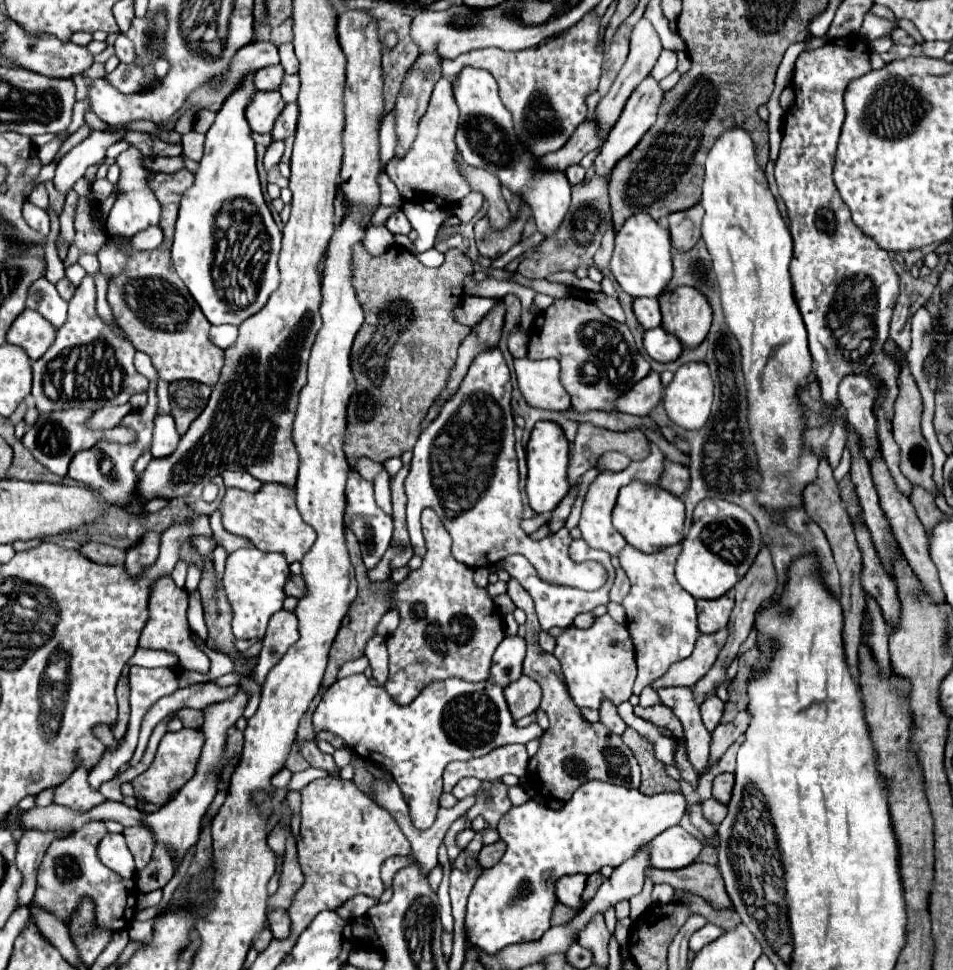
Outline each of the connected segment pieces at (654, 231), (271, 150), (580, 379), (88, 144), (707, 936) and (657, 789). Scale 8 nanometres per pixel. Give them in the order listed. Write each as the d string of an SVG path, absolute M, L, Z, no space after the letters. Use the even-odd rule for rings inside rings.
M648 213L628 217L616 233L616 247L610 259L610 271L618 285L632 297L658 297L672 279L670 233L660 227Z
M276 141L276 143L272 143L272 145L268 147L268 151L266 151L264 167L266 167L266 169L270 169L270 167L278 165L278 163L280 163L280 159L282 159L282 155L284 155L284 141Z
M584 297L556 299L530 327L528 357L536 355L560 359L560 381L572 397L572 407L578 413L584 411L614 411L614 401L626 393L632 385L650 373L650 363L640 355L634 345L634 337L624 323L606 317L594 303ZM612 327L616 335L606 337L604 329Z
M92 131L80 145L76 145L56 167L54 187L60 193L68 193L72 185L84 175L86 167L104 159L106 149L124 139L122 131Z
M712 923L704 925L702 929L698 929L698 931L690 937L690 951L698 953L704 945L708 945L708 943L716 941L722 933L724 933L724 929L722 929L722 927L718 927L718 925L712 925Z
M626 729L622 739L630 747L642 769L642 785L640 785L642 793L656 795L664 791L680 791L680 783L666 775L664 763L660 763L654 757L654 749L652 745L648 745L648 741L644 741L644 737L640 737L634 729Z

